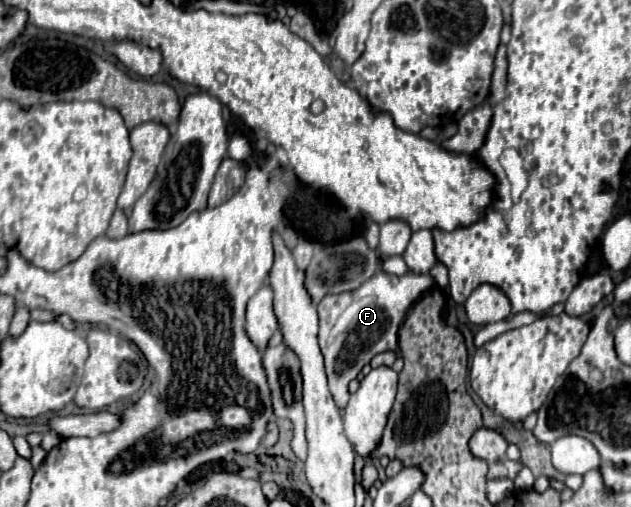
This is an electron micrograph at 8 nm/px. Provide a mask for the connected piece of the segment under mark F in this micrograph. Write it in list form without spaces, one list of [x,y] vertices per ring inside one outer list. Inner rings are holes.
[[[379,271],[359,289],[339,295],[327,295],[325,301],[331,301],[331,309],[327,309],[327,321],[321,321],[319,329],[319,345],[325,357],[325,371],[329,379],[331,395],[337,407],[345,407],[349,401],[347,385],[353,381],[365,363],[371,361],[373,355],[381,351],[397,349],[397,331],[401,321],[405,319],[409,307],[431,287],[435,285],[431,275],[421,275],[407,271],[405,275],[389,275]],[[335,317],[335,319],[333,319]],[[339,331],[339,333],[333,333]]]

